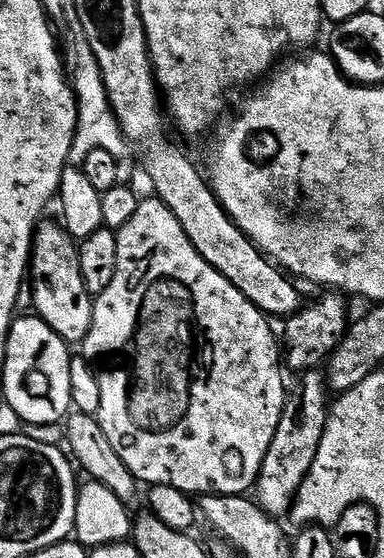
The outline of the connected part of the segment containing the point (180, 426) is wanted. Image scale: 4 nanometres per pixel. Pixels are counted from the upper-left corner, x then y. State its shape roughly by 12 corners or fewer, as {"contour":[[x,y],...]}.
{"contour":[[161,199],[80,344],[143,484],[246,495],[288,407],[271,320]]}

